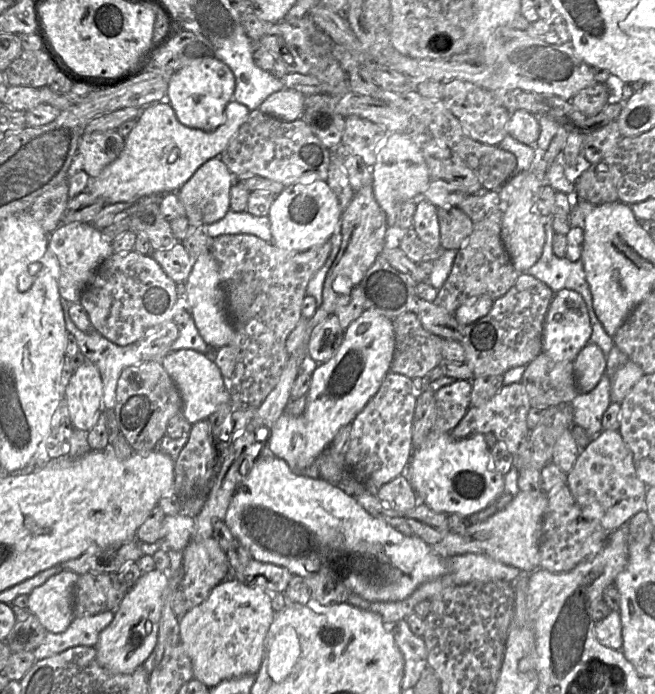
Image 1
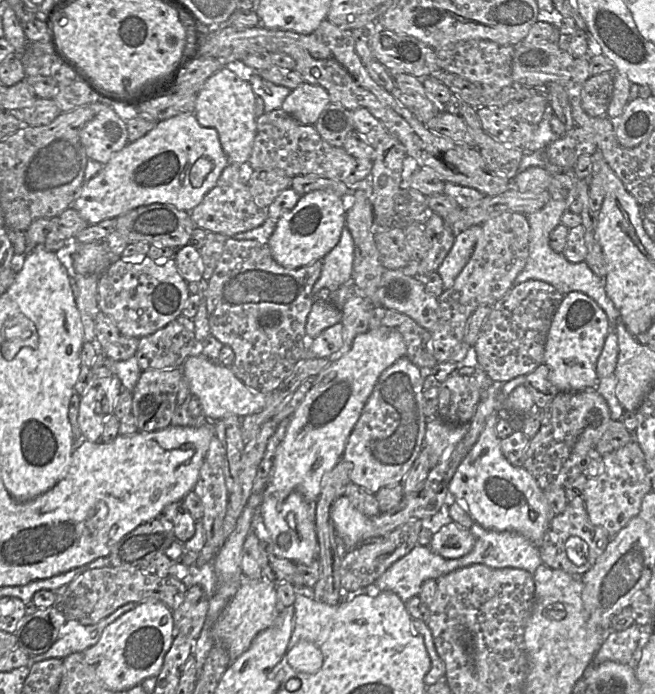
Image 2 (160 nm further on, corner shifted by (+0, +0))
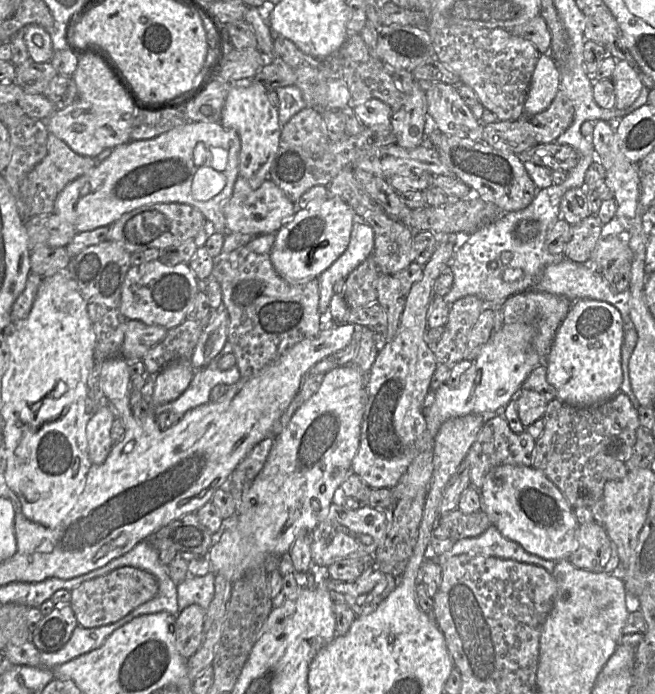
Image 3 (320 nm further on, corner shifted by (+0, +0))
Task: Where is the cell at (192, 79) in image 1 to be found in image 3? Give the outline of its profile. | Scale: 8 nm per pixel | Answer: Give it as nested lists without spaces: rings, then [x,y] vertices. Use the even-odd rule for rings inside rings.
[[[241,79],[241,80],[237,80],[237,81],[229,81],[229,82],[237,82],[237,84],[231,88],[231,90],[229,91],[229,93],[225,99],[220,123],[226,128],[234,129],[238,133],[239,138],[240,138],[240,143],[241,143],[240,152],[239,152],[239,176],[245,178],[252,189],[257,189],[261,186],[261,184],[265,180],[267,180],[269,178],[270,167],[272,165],[272,162],[273,162],[275,155],[280,146],[280,137],[281,137],[281,130],[282,130],[283,125],[281,125],[281,123],[279,121],[277,107],[272,105],[268,99],[267,91],[269,91],[269,90],[267,90],[263,86],[253,85],[252,79]]]

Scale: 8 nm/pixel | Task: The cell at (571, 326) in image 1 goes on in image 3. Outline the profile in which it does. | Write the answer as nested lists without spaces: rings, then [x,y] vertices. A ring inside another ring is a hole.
[[[585,298],[574,301],[546,359],[547,382],[556,390],[556,398],[574,406],[592,407],[620,392],[623,336],[622,315],[613,305]]]

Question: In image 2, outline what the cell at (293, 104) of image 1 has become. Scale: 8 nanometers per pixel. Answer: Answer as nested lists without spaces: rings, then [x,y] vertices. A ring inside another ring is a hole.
[[[303,82],[291,90],[281,109],[301,124],[314,125],[323,110],[331,103],[325,88]]]

